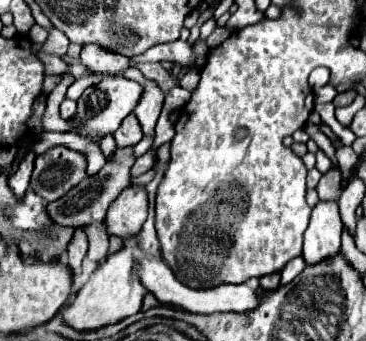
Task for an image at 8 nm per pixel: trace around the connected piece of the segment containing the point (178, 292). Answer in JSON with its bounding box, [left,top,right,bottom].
[137,257,257,313]

